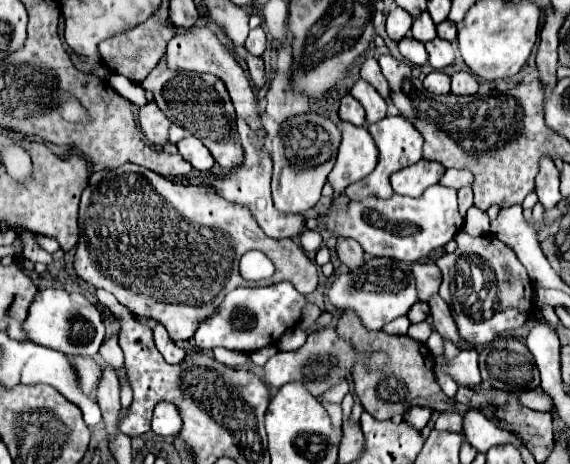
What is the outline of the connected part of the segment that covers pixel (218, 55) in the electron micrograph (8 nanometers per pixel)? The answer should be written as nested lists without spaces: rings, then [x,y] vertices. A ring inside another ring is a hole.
[[[202,26],[202,28],[188,30],[188,34],[174,36],[168,42],[168,48],[166,48],[166,60],[168,60],[168,66],[174,68],[174,70],[192,70],[192,72],[210,73],[218,76],[226,84],[226,88],[228,88],[228,92],[232,96],[236,114],[244,116],[256,132],[262,132],[264,130],[262,118],[260,118],[258,100],[254,96],[254,90],[250,86],[250,80],[246,78],[246,74],[244,74],[242,66],[238,64],[238,60],[224,48],[224,44],[216,38],[216,34],[212,30],[208,30],[206,26]]]

